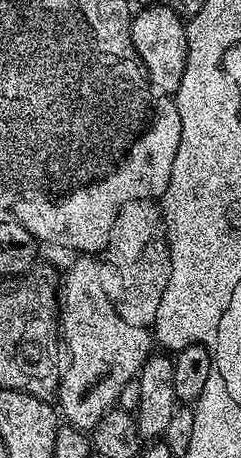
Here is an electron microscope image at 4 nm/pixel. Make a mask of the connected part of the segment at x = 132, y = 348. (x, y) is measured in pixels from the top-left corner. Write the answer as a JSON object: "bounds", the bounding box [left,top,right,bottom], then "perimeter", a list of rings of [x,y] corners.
{"bounds":[56,256,156,432],"perimeter":[[[78,256],[75,262],[60,278],[60,299],[72,310],[86,308],[86,326],[96,332],[84,332],[71,315],[66,320],[66,331],[61,337],[67,358],[61,371],[56,406],[61,417],[71,426],[90,432],[108,411],[117,407],[118,397],[126,390],[126,385],[138,378],[142,369],[152,357],[156,342],[151,331],[144,326],[128,324],[113,306],[105,292],[104,270],[98,267],[98,258]]]}

